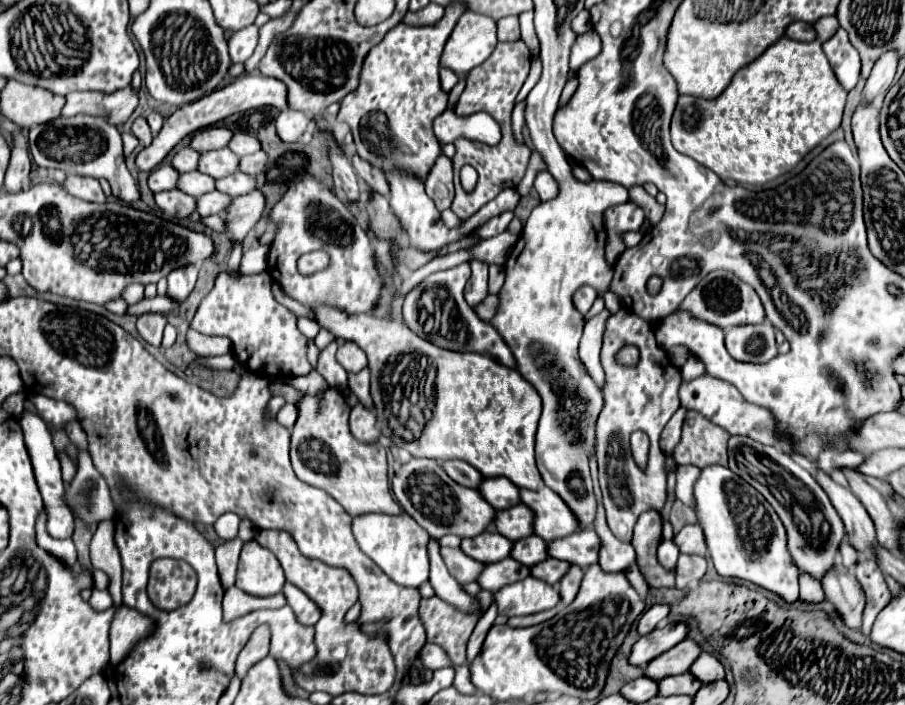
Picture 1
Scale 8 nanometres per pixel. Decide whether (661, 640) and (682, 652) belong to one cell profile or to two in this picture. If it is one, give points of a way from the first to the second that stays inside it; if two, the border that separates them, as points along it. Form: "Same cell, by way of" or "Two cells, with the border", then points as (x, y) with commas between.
Two cells, with the border (644, 666), (647, 666), (651, 659), (656, 659), (661, 653), (668, 651), (671, 647), (675, 647), (677, 643), (687, 638)

